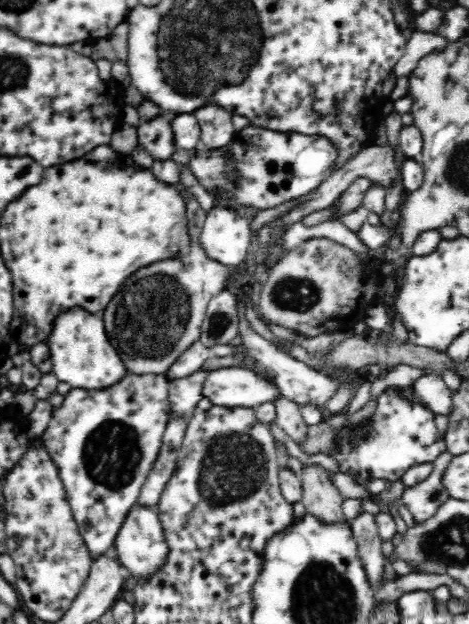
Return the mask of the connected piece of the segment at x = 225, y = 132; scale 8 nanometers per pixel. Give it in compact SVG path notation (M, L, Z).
M209 104L193 112L201 130L201 145L207 149L221 148L231 142L235 130L232 116L218 104Z

